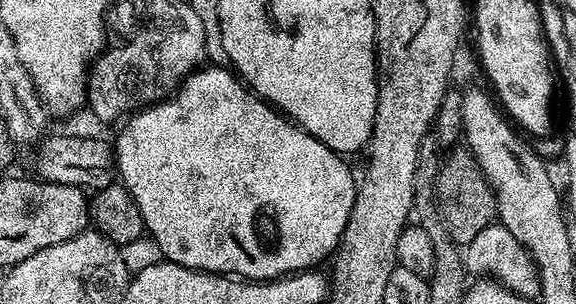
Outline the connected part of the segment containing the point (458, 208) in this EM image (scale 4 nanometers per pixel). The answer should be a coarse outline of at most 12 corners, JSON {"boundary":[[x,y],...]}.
{"boundary":[[472,153],[437,170],[441,219],[458,245],[497,219],[497,198]]}

